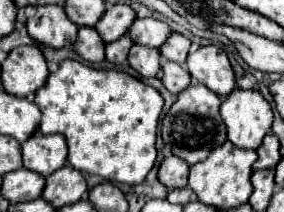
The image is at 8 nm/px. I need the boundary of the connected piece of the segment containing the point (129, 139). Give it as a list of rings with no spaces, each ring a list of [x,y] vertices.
[[[64,60],[60,68],[48,76],[46,84],[36,92],[34,104],[42,112],[40,132],[62,134],[68,144],[68,164],[80,172],[98,174],[108,182],[142,184],[156,162],[156,128],[164,106],[160,92],[118,70],[96,70],[78,60]]]

